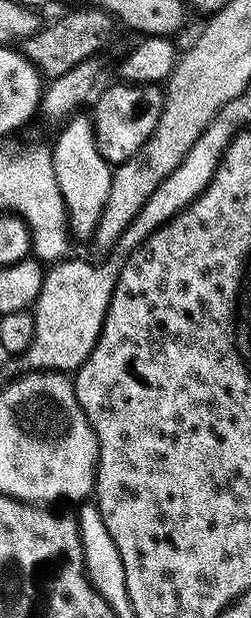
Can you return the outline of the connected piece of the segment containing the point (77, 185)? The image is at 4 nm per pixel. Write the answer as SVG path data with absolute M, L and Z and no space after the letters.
M69 117L63 123L64 131L57 136L56 147L53 145L50 150L58 188L64 197L64 207L73 235L88 234L97 229L104 205L108 203L114 173L113 167L100 154L93 119L76 117Z

